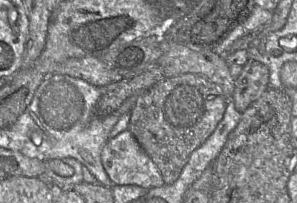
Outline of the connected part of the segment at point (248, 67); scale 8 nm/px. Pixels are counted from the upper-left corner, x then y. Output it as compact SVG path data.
M249 59L240 75L234 80L232 99L235 108L243 113L267 88L269 88L269 70L263 63Z

